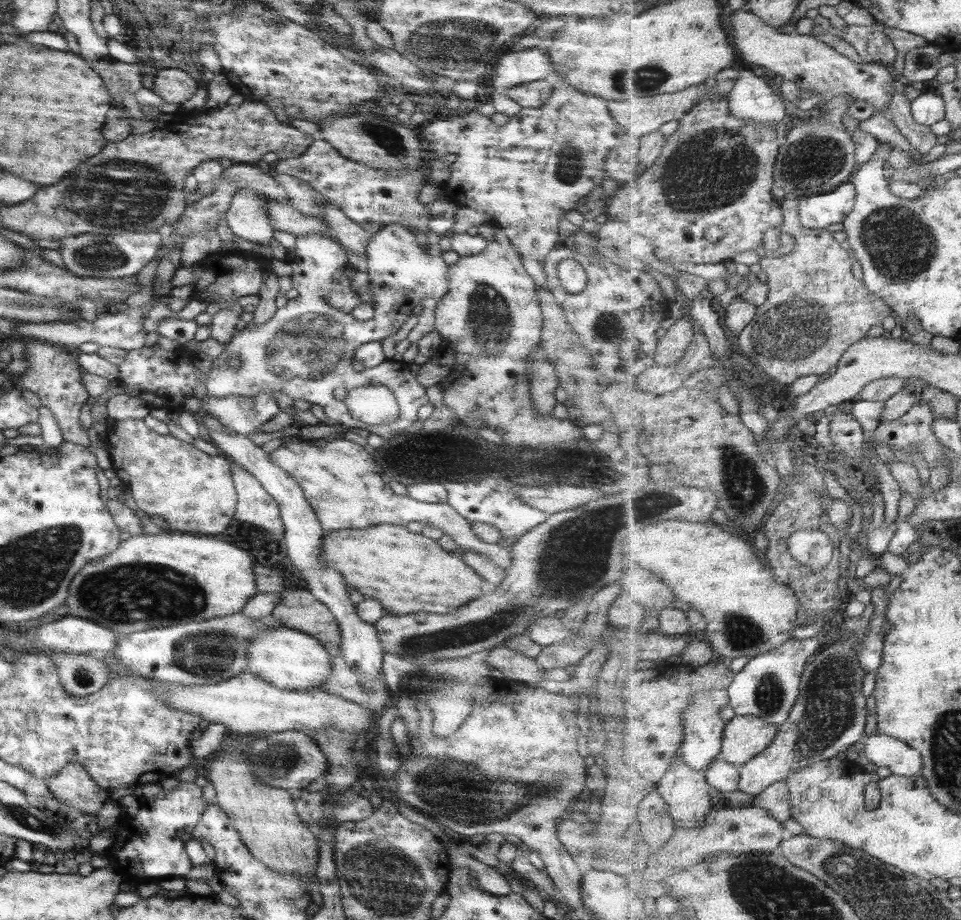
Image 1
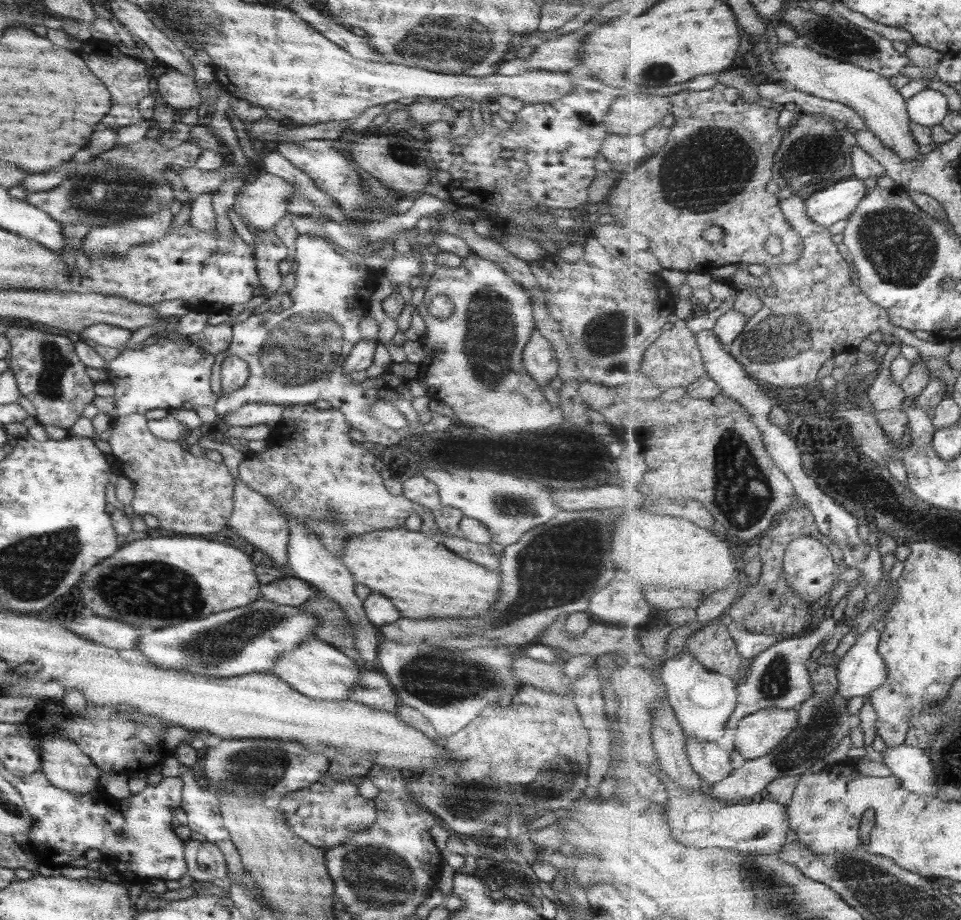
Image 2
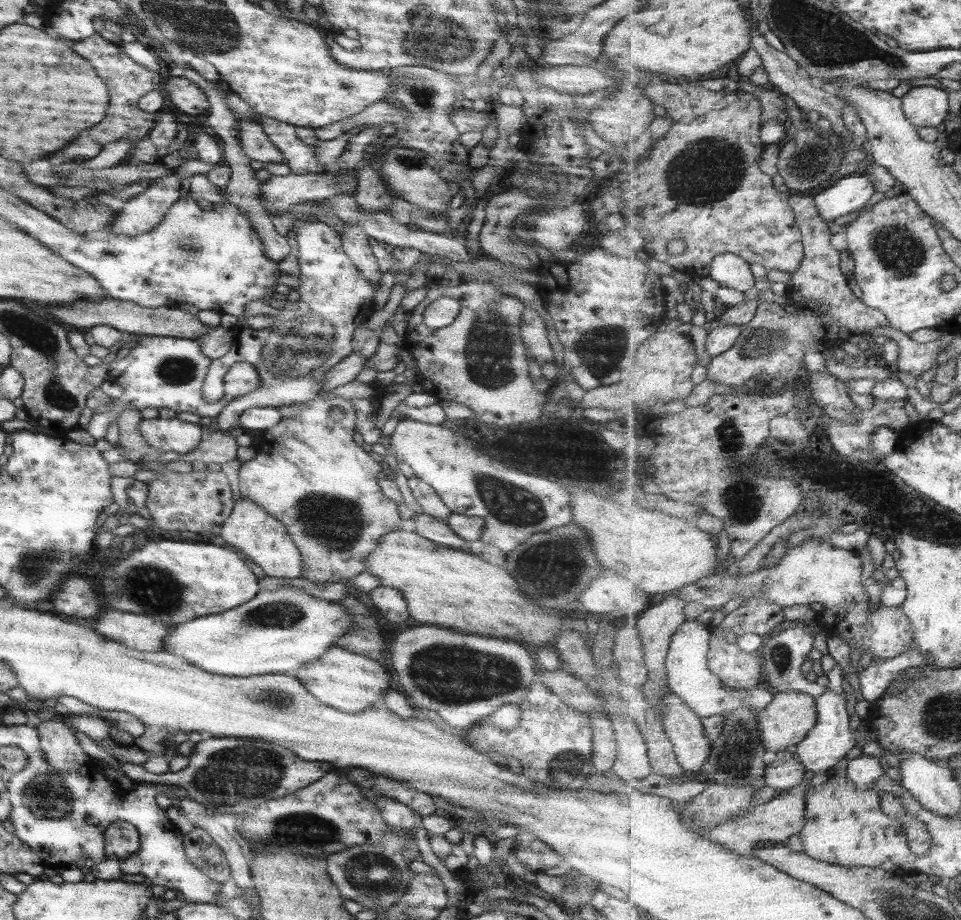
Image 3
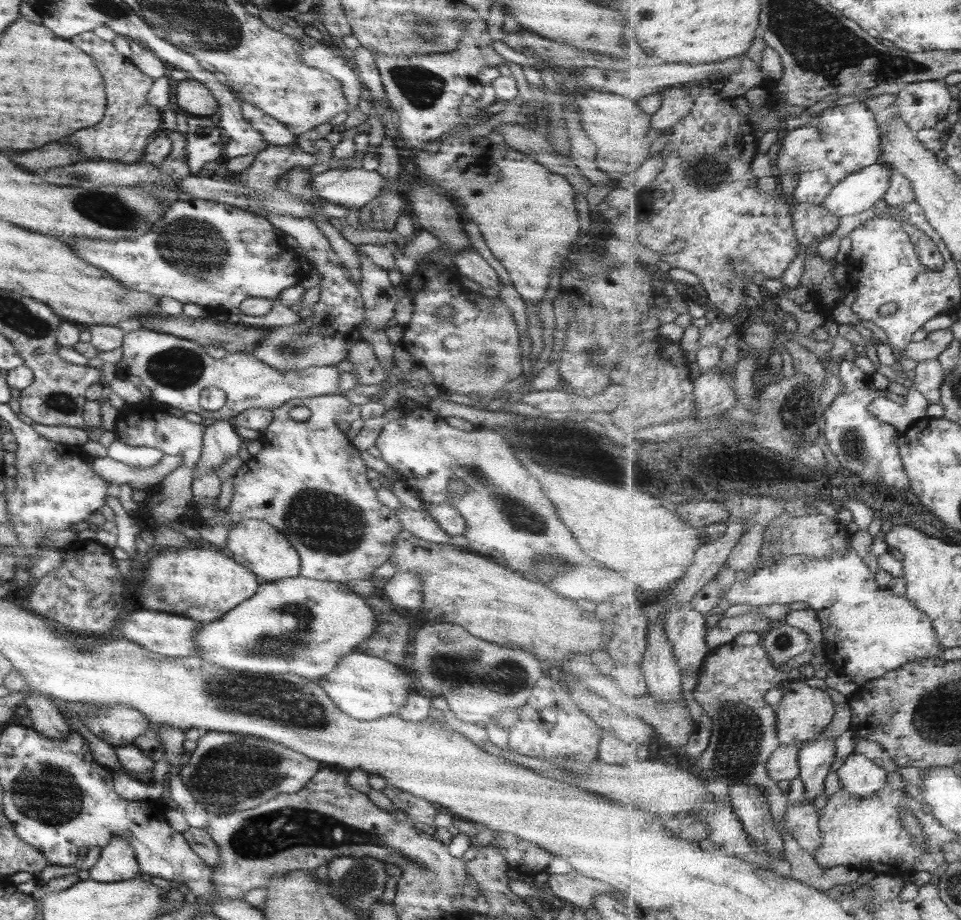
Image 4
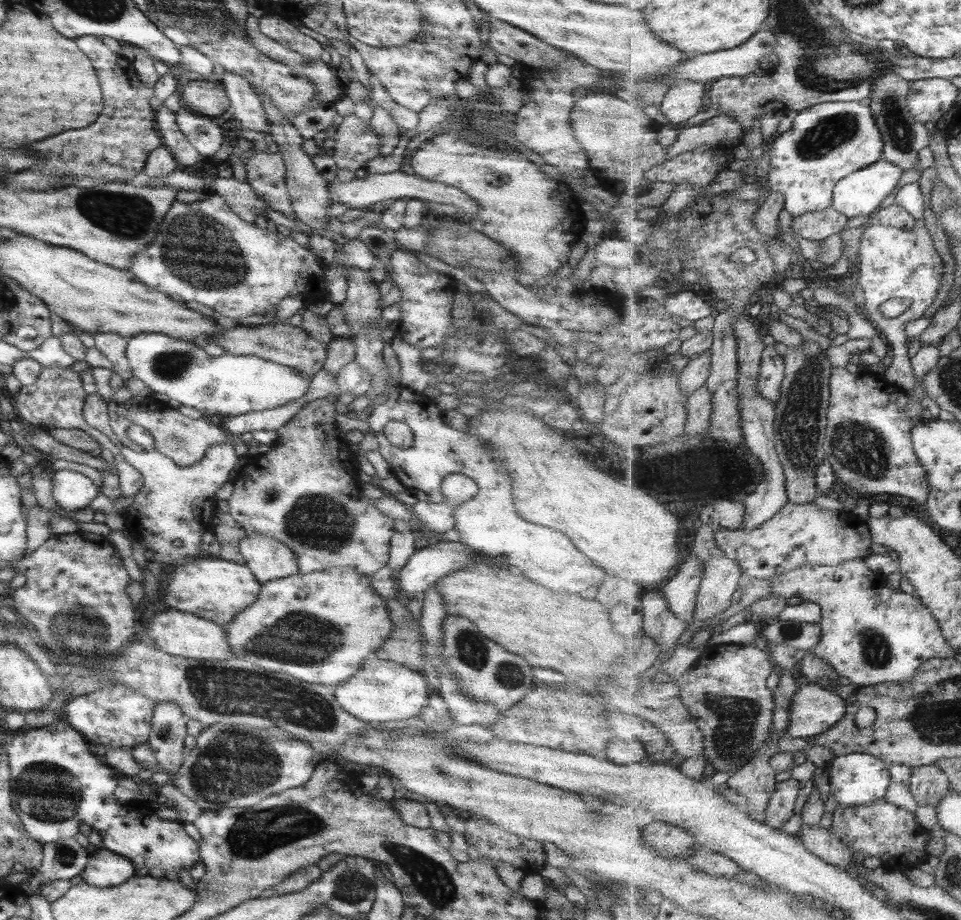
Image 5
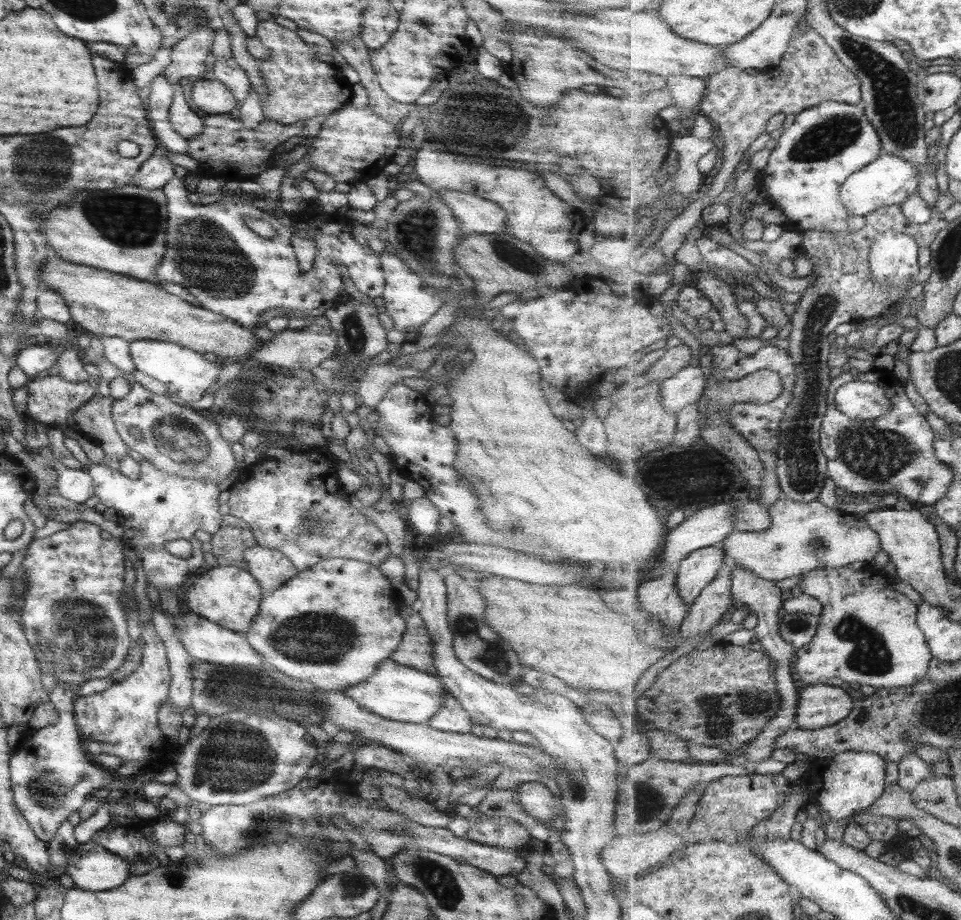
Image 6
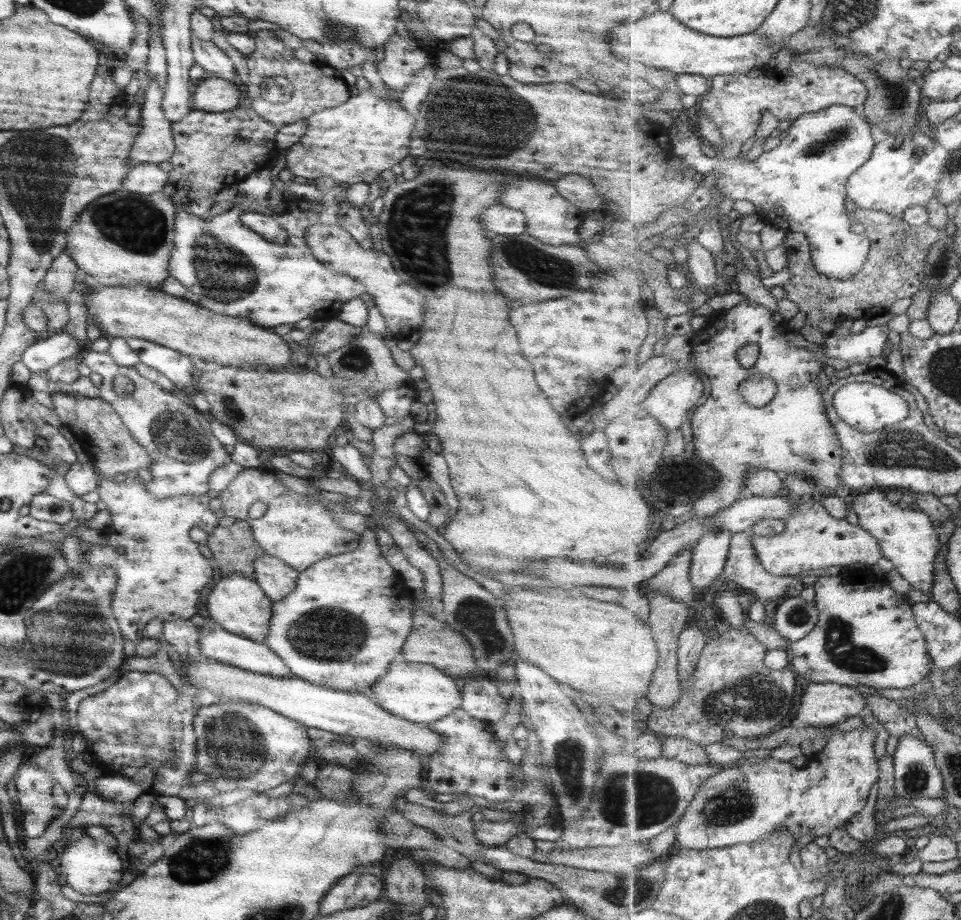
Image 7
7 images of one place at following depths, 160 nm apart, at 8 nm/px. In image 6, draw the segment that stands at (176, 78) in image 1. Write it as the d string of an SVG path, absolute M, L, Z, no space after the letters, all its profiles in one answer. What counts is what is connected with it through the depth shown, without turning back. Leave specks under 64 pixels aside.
M197 78L191 85L191 102L205 115L226 114L236 107L231 91L219 81Z

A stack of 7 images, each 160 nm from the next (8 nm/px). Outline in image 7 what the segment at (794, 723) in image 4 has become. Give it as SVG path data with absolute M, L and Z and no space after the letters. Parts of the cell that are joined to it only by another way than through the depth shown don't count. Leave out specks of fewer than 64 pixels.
M831 682L811 683L801 698L796 723L807 727L831 727L833 724L847 722L852 716L860 716L867 704L867 698L851 686Z

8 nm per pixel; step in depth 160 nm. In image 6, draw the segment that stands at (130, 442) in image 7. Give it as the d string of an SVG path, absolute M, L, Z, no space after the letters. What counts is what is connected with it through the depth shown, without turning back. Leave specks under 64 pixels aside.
M91 397L67 418L67 428L95 443L104 454L104 464L119 462L130 448L119 438L111 418L112 400Z

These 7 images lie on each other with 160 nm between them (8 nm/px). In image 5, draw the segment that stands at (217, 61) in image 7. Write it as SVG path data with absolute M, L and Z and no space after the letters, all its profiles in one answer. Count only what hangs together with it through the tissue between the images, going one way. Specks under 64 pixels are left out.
M227 71L215 79L224 88L229 110L233 112L231 116L239 122L240 129L268 134L265 111L250 84L244 78Z

